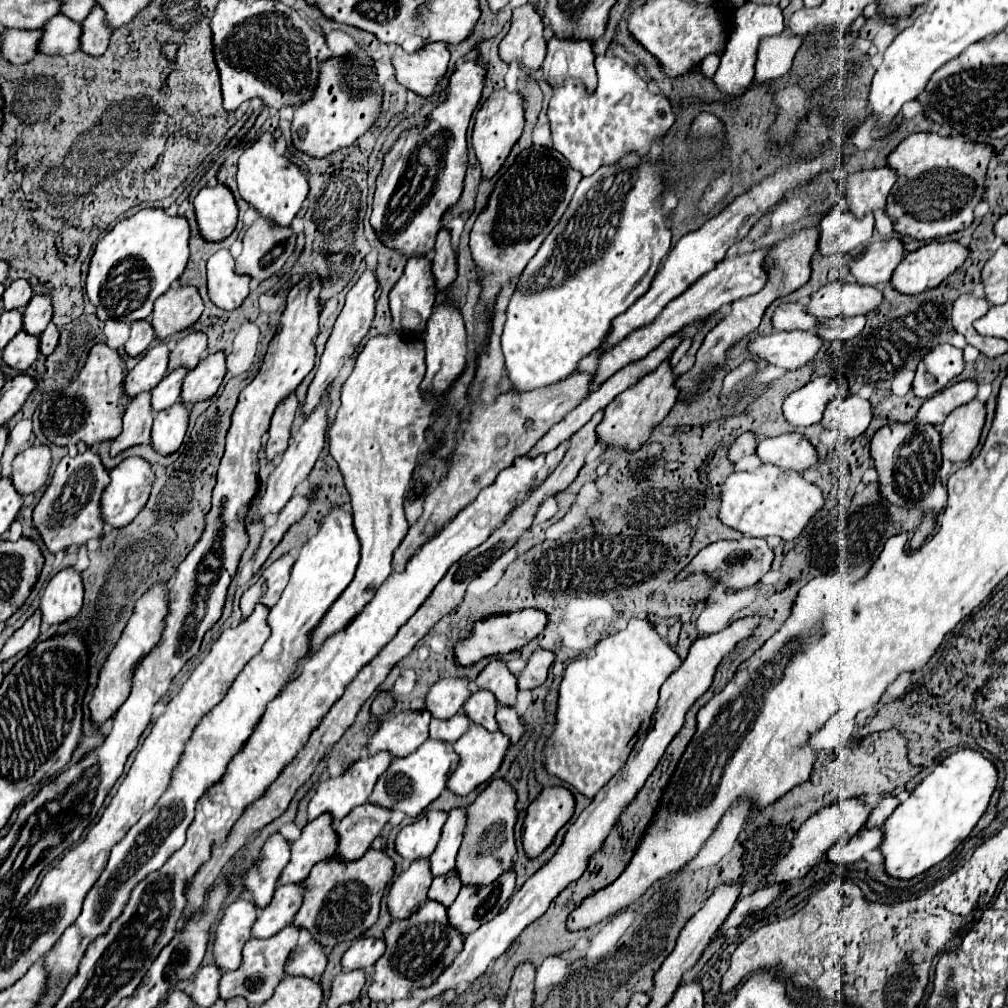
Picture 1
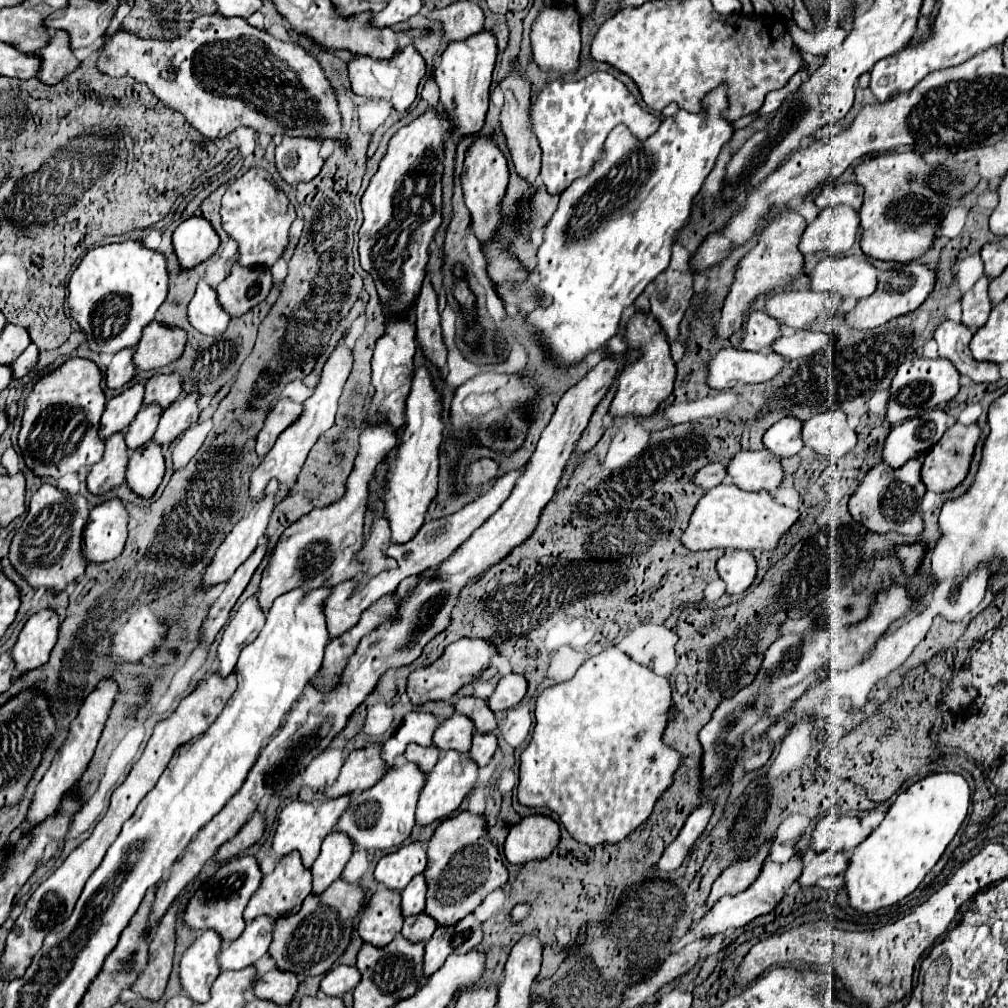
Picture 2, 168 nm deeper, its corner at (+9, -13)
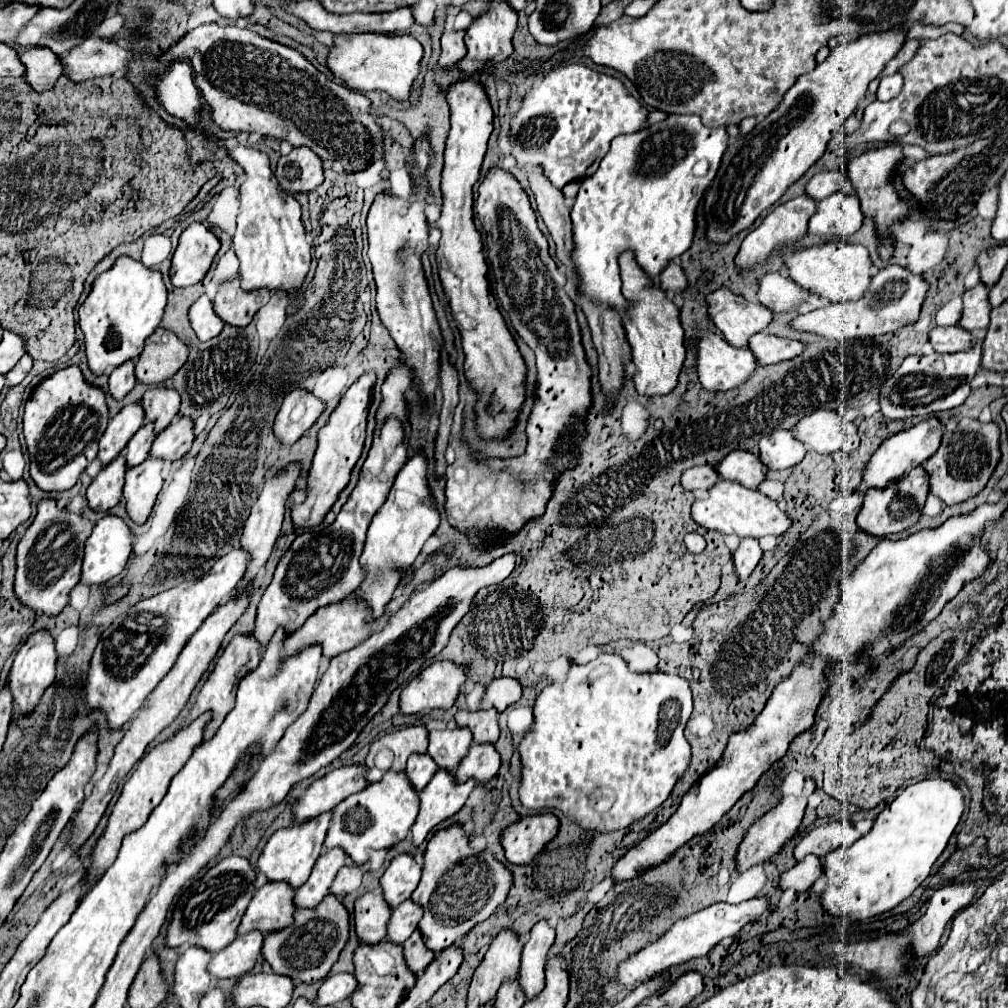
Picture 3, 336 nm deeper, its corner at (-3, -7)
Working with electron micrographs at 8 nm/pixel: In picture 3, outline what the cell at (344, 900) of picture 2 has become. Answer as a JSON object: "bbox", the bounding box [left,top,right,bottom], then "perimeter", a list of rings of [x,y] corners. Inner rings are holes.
{"bbox":[262,895,350,983],"perimeter":[[[326,895],[316,909],[296,909],[294,923],[274,935],[268,935],[262,945],[262,957],[274,973],[286,975],[294,981],[316,983],[328,975],[336,963],[342,947],[348,941],[350,917],[346,907],[334,895]]]}

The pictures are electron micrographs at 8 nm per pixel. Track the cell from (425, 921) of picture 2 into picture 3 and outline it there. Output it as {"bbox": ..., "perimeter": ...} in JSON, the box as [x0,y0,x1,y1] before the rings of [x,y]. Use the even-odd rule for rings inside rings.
{"bbox":[402,929,434,977],"perimeter":[[[418,929],[402,943],[402,949],[404,949],[406,967],[410,967],[410,971],[414,971],[416,977],[420,977],[434,959],[434,953],[426,949],[422,933]]]}

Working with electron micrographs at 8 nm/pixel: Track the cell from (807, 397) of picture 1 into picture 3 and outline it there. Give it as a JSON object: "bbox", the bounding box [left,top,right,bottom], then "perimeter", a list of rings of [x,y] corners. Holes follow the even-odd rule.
{"bbox":[760,431,806,469],"perimeter":[[[774,431],[760,441],[760,459],[766,469],[788,469],[798,465],[806,455],[804,443],[796,441],[792,431]]]}

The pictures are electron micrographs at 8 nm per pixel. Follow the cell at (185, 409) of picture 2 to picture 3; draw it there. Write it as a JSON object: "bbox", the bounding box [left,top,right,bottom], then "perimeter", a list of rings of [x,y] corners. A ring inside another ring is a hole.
{"bbox":[150,417,194,461],"perimeter":[[[178,417],[162,435],[158,435],[152,443],[150,457],[152,459],[164,459],[164,461],[178,461],[182,459],[194,441],[194,423],[188,417]]]}

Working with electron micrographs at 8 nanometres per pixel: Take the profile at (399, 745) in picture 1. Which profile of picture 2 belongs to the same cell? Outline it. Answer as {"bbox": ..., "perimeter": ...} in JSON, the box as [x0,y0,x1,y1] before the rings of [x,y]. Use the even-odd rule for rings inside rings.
{"bbox":[326,743,388,797],"perimeter":[[[370,743],[362,749],[352,749],[342,765],[342,771],[336,779],[336,783],[326,791],[326,797],[340,797],[344,793],[364,791],[378,783],[378,777],[382,777],[388,769],[382,765],[382,743]]]}

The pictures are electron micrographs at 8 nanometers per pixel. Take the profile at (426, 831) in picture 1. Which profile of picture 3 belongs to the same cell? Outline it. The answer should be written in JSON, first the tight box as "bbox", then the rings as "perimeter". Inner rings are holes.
{"bbox":[380,855,422,909],"perimeter":[[[398,855],[390,867],[386,869],[386,873],[380,879],[380,887],[382,887],[382,895],[386,899],[386,903],[394,909],[400,903],[404,903],[406,899],[410,899],[412,891],[418,885],[422,867],[416,863],[414,857],[410,855]]]}

